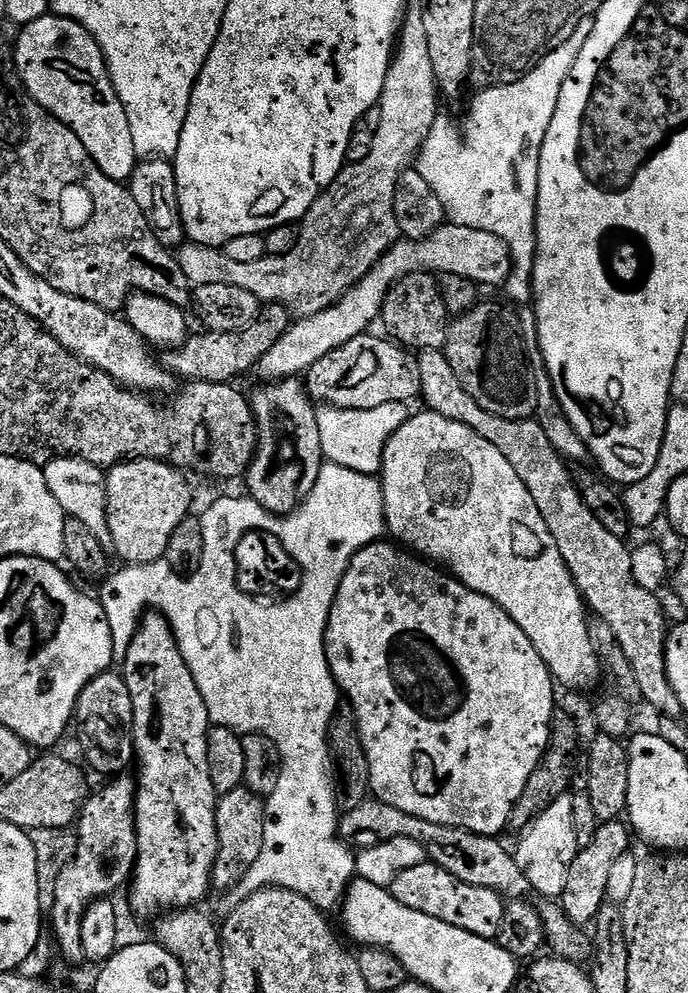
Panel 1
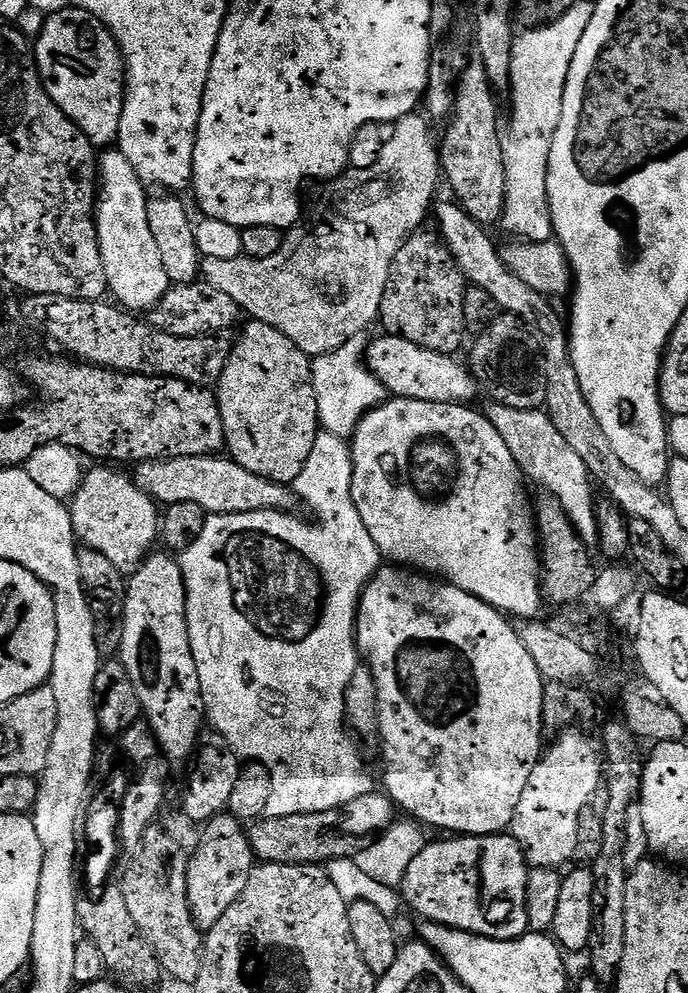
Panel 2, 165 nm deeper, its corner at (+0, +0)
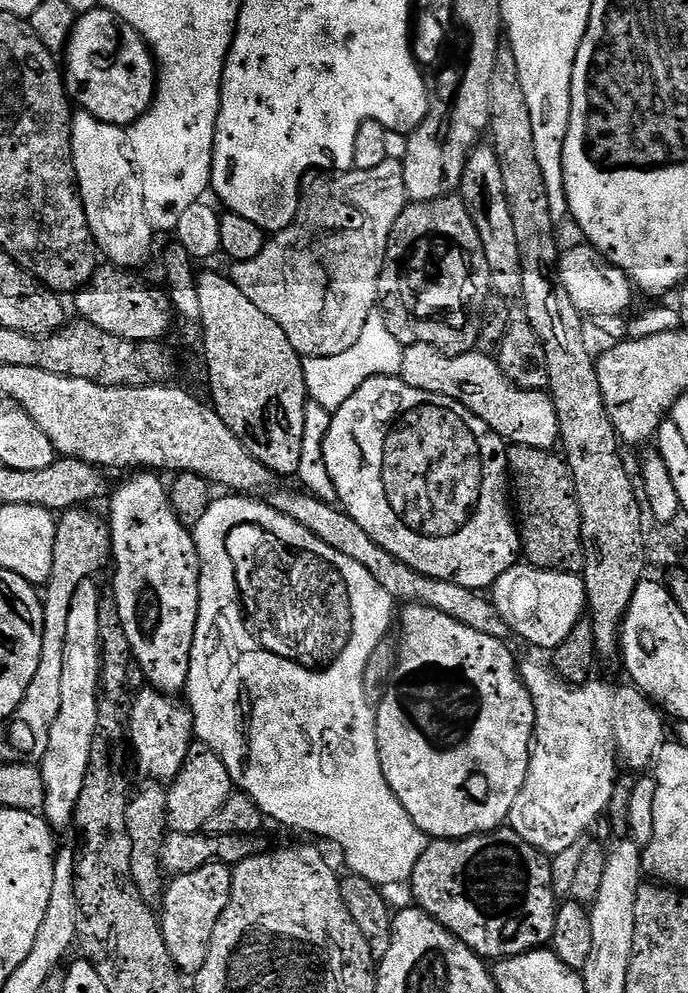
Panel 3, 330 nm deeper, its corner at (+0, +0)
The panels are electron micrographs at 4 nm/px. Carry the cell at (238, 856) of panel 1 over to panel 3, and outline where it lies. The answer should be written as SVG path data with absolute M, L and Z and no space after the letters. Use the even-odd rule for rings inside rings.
M207 864L190 874L175 877L162 893L164 916L159 917L160 929L170 950L170 958L184 974L195 974L206 966L210 954L210 938L214 938L214 926L222 918L222 910L230 902L232 893L232 868L226 864Z

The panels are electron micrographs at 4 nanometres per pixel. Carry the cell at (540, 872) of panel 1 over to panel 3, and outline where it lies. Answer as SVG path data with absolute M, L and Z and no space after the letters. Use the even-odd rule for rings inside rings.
M528 660L519 665L520 681L526 686L534 704L534 730L526 782L522 790L518 790L518 798L514 798L507 823L523 840L530 842L530 846L553 857L562 854L562 850L569 846L581 843L597 818L607 813L618 779L616 755L620 752L621 758L628 760L632 768L651 769L666 743L666 737L665 717L661 709L639 688L619 688L597 678L589 678L583 684L569 684L545 661L544 664L540 660Z

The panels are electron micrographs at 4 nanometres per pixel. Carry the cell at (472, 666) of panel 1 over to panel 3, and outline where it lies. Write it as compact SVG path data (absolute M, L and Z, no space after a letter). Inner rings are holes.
M409 604L403 609L405 612L398 616L398 628L400 624L400 636L398 635L398 659L396 662L396 671L392 673L391 681L384 690L384 696L380 699L378 707L375 709L376 714L376 737L378 738L378 750L380 751L380 761L382 762L382 774L386 774L386 782L392 788L392 793L398 798L398 802L406 810L406 814L410 814L410 818L416 823L417 827L432 840L464 840L468 836L479 836L486 832L494 832L507 821L510 810L514 806L514 798L518 798L518 790L522 790L522 786L526 782L526 774L528 773L528 763L530 762L530 754L532 753L532 731L534 730L534 704L530 698L530 694L526 690L526 686L520 681L520 670L518 660L512 657L512 652L507 647L505 641L498 638L490 638L490 634L478 634L478 630L470 630L470 626L462 626L462 622L454 622L454 618L450 618L446 614L442 614L433 608L427 608L421 604Z

